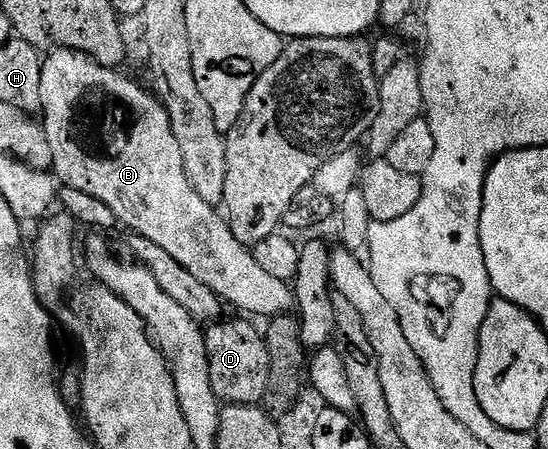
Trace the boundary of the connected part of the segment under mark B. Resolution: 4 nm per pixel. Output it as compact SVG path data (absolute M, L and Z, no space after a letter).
M55 48L43 57L42 71L40 72L40 96L38 97L40 121L46 127L48 144L52 147L52 160L54 161L52 170L57 181L62 186L71 186L80 192L88 192L88 196L96 196L96 200L104 200L104 204L108 204L108 208L112 208L112 212L116 212L119 223L123 227L127 226L127 231L152 240L152 244L160 244L160 248L164 248L164 252L168 252L168 256L172 256L172 260L176 260L176 264L188 268L188 272L192 272L192 276L196 276L196 280L200 280L200 284L212 288L212 292L216 292L216 296L221 298L227 307L235 306L238 309L235 311L246 316L253 316L255 319L262 318L261 320L269 320L275 318L277 314L293 311L295 305L291 283L276 280L276 276L264 272L264 268L260 268L260 264L256 264L254 255L248 247L240 244L240 240L236 240L236 236L230 231L230 223L226 221L225 217L215 207L209 206L204 200L200 200L200 196L196 196L192 184L188 184L188 176L184 172L184 152L180 152L180 143L176 141L176 136L172 132L172 124L168 120L168 112L164 109L162 103L154 97L147 87L145 90L144 87L137 86L132 79L125 78L124 75L118 73L122 72L108 66L101 66L96 60L92 60L78 50Z

